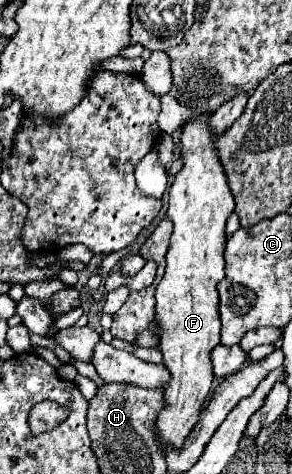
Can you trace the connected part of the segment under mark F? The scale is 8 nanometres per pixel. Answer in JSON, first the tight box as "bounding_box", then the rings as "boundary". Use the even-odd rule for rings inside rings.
{"bounding_box":[157,113,235,447],"boundary":[[[203,113],[197,119],[189,119],[181,127],[181,137],[179,137],[179,147],[181,147],[181,159],[183,159],[183,169],[175,175],[175,181],[169,189],[169,209],[167,217],[173,221],[173,235],[171,235],[171,247],[167,251],[167,267],[165,267],[165,277],[157,285],[157,321],[163,327],[161,333],[161,353],[163,353],[163,363],[171,371],[171,381],[167,383],[165,391],[165,401],[167,409],[161,411],[157,419],[157,431],[161,433],[163,445],[171,443],[175,447],[183,445],[185,435],[193,429],[193,425],[199,419],[201,405],[211,389],[213,373],[211,373],[211,351],[219,343],[219,331],[221,331],[221,319],[219,319],[219,293],[217,293],[217,283],[225,277],[225,245],[227,245],[227,233],[225,233],[225,223],[229,215],[235,211],[235,197],[229,189],[225,169],[219,161],[217,153],[217,135],[211,125],[209,125],[211,113]]]}

